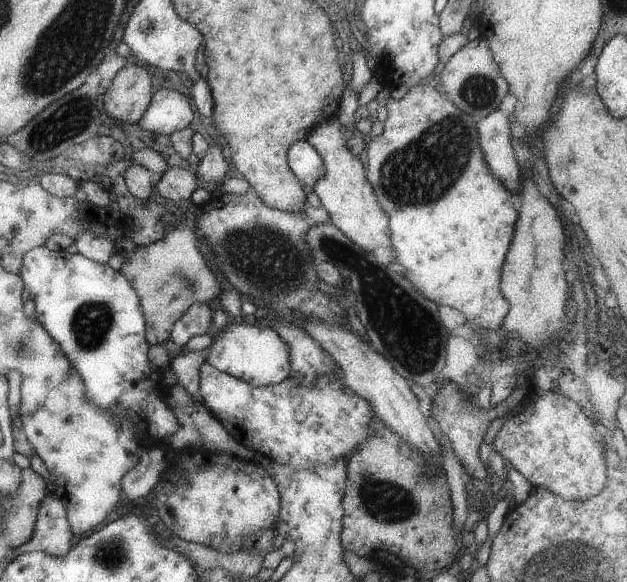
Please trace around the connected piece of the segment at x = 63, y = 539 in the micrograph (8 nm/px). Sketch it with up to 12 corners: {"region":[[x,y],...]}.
{"region":[[48,491],[34,532],[16,554],[66,555],[72,534],[63,502]]}

